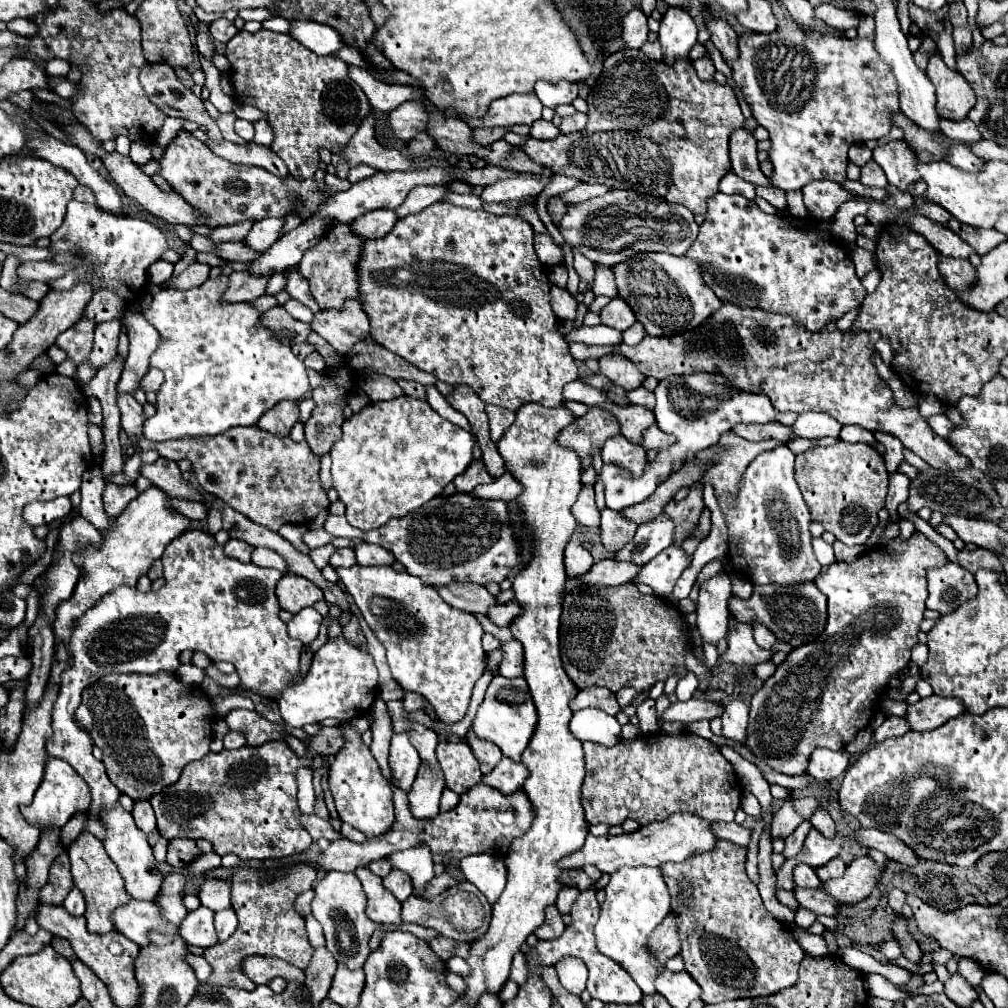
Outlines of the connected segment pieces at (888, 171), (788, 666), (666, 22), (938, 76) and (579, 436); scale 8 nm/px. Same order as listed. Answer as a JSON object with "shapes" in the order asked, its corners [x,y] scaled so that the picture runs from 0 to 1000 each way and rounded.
{"shapes":[[[[898,138],[882,140],[874,146],[866,148],[866,158],[874,164],[884,184],[892,186],[894,189],[900,189],[900,186],[914,178],[910,164],[912,158],[906,152],[906,148],[898,142]]],[[[908,527],[900,537],[888,533],[882,539],[864,545],[864,551],[856,549],[846,559],[828,557],[814,564],[809,580],[822,596],[820,622],[811,636],[787,644],[747,689],[741,741],[749,751],[757,753],[773,767],[797,769],[801,765],[801,755],[811,741],[832,745],[846,735],[852,723],[864,717],[866,709],[872,705],[872,695],[882,680],[882,672],[898,664],[904,654],[904,644],[910,640],[920,594],[920,566],[938,561],[938,557],[941,559],[939,551],[916,529]]],[[[664,7],[656,19],[654,39],[658,47],[658,61],[668,63],[672,55],[682,57],[684,49],[691,43],[691,25],[680,9]]],[[[928,55],[920,64],[920,74],[928,84],[930,112],[936,118],[953,120],[967,106],[967,92],[955,76],[938,64],[934,55]]],[[[584,404],[578,414],[572,414],[566,422],[557,426],[553,439],[568,445],[576,453],[576,465],[582,465],[588,449],[596,447],[598,439],[610,432],[614,432],[614,418],[598,404]]]]}

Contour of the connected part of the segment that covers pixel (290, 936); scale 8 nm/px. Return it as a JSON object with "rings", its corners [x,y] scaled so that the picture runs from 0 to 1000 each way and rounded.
{"rings":[[[289,858],[285,868],[275,868],[267,874],[267,866],[263,862],[235,860],[231,866],[231,904],[235,906],[237,920],[233,926],[207,941],[203,941],[203,951],[211,957],[211,969],[207,969],[205,977],[213,981],[217,979],[234,979],[251,983],[253,977],[239,963],[239,953],[245,947],[263,947],[277,949],[297,961],[305,961],[311,941],[305,934],[303,912],[293,904],[293,892],[301,884],[309,882],[314,872],[314,864],[309,858]]]}

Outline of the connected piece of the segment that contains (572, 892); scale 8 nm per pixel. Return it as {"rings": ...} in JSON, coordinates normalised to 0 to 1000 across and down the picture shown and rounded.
{"rings":[[[559,880],[557,886],[553,888],[553,896],[551,896],[553,902],[555,902],[557,906],[564,906],[568,894],[572,892],[572,886],[574,886],[574,882],[570,882],[570,880]]]}

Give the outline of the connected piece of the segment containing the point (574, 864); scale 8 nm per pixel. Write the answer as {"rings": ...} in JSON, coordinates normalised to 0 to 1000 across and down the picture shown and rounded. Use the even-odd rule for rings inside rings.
{"rings":[[[670,807],[662,814],[644,816],[640,820],[634,820],[630,826],[618,826],[610,830],[608,828],[590,830],[582,826],[580,838],[574,844],[559,850],[553,858],[557,858],[557,862],[578,862],[580,858],[588,858],[596,866],[610,866],[616,860],[634,860],[634,858],[652,860],[662,854],[680,854],[688,846],[699,846],[707,842],[709,834],[711,832],[707,830],[701,814],[695,814],[686,807]]]}

